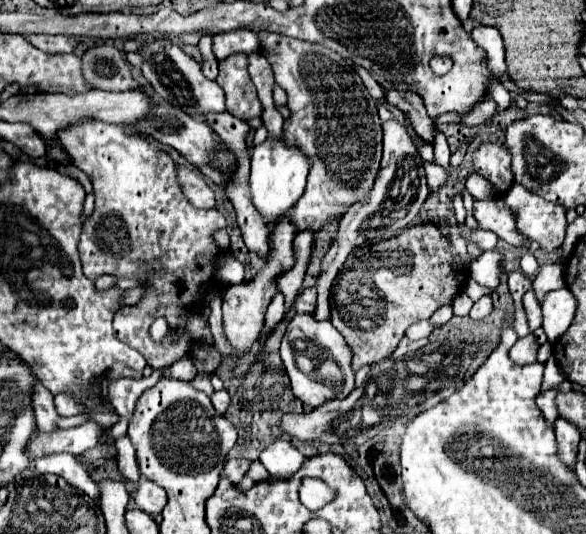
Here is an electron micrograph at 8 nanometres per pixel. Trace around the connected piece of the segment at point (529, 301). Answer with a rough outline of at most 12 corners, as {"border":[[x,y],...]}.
{"border":[[535,289],[523,295],[529,329],[541,327],[541,307]]}

